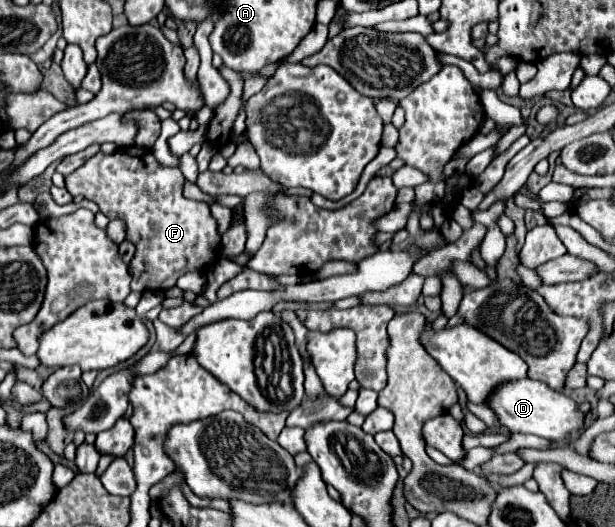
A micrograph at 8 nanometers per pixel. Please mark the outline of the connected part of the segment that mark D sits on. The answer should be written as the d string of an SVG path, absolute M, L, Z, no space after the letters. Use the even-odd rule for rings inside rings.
M518 379L504 383L500 389L496 387L496 393L486 401L486 405L494 411L500 425L510 433L530 433L544 439L568 439L572 437L572 431L580 429L584 423L584 415L570 397L534 379Z

